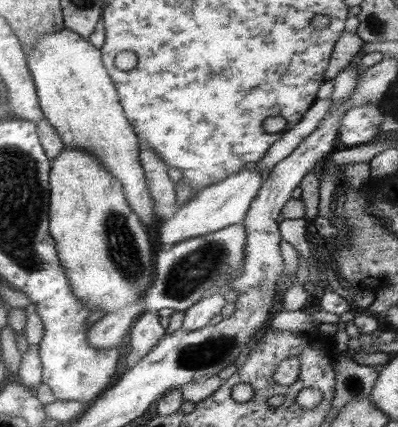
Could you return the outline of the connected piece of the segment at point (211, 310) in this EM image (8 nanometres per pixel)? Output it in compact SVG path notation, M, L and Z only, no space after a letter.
M215 292L206 298L194 302L188 309L184 310L181 329L198 330L208 325L208 321L221 312L227 300L218 292Z

